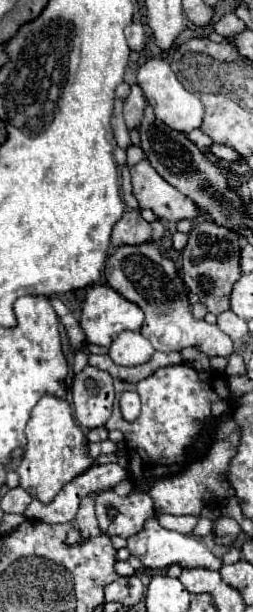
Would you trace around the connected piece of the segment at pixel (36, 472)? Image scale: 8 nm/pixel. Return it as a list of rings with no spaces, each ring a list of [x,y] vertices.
[[[45,395],[33,409],[27,423],[27,447],[17,473],[21,477],[21,487],[41,503],[51,503],[65,483],[89,469],[95,461],[87,457],[87,439],[83,431],[75,425],[71,407],[63,399]]]

